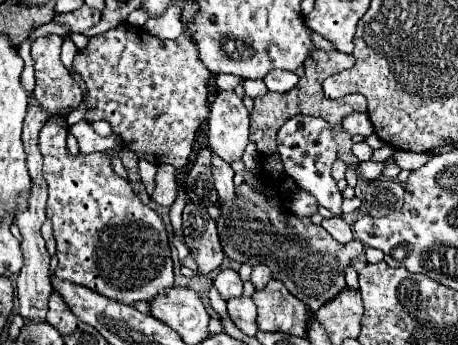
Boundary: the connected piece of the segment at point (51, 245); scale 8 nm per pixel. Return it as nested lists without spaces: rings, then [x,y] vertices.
[[[47,218],[47,220],[43,222],[43,226],[41,226],[41,236],[45,238],[47,250],[49,250],[49,254],[53,256],[53,254],[55,254],[55,238],[53,238],[53,224],[51,224],[49,218]]]

